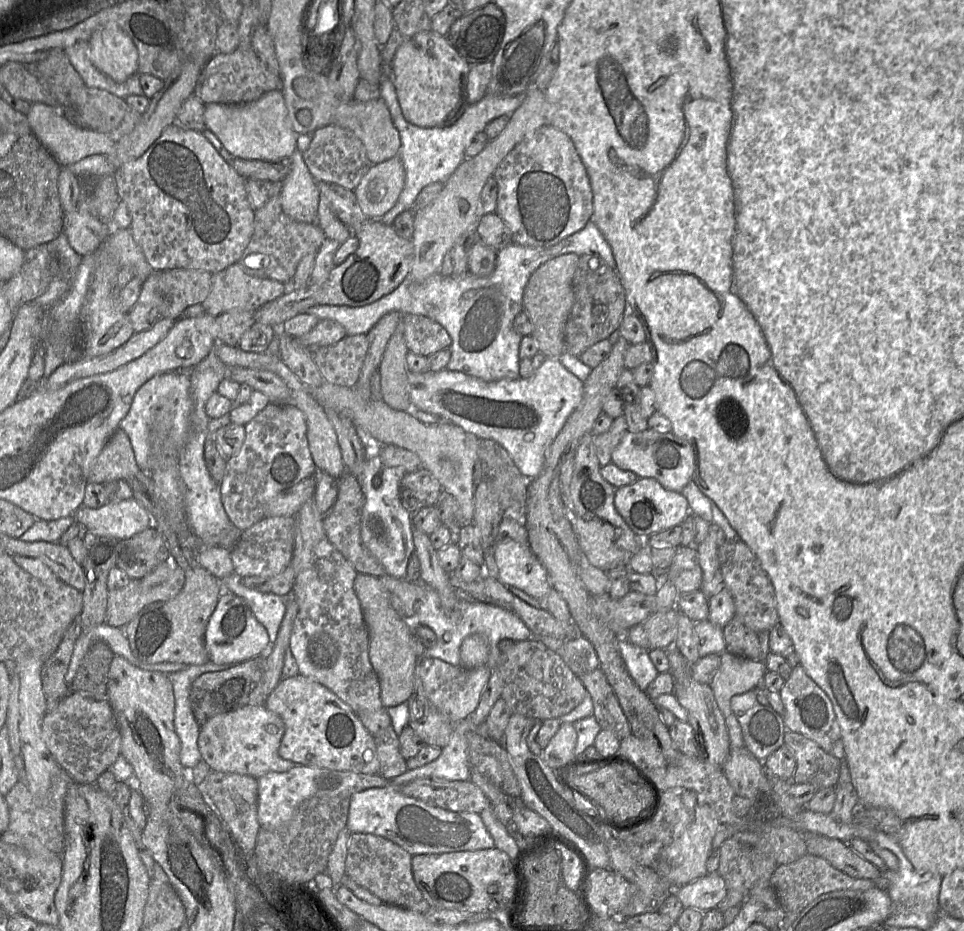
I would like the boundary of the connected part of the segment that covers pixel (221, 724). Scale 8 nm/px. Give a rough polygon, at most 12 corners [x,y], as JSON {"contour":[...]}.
{"contour":[[265,705],[218,714],[198,748],[212,771],[260,778],[280,757],[283,720]]}

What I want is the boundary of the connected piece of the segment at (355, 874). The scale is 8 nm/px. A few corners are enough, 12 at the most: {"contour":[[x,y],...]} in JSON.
{"contour":[[351,833],[346,875],[383,903],[425,913],[412,855]]}

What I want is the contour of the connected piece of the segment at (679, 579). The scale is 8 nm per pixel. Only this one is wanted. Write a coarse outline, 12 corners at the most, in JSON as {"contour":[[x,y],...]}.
{"contour":[[677,546],[665,578],[679,594],[700,590],[696,547]]}

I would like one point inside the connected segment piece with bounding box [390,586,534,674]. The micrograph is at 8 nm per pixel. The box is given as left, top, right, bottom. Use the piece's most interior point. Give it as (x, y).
(468, 617)

